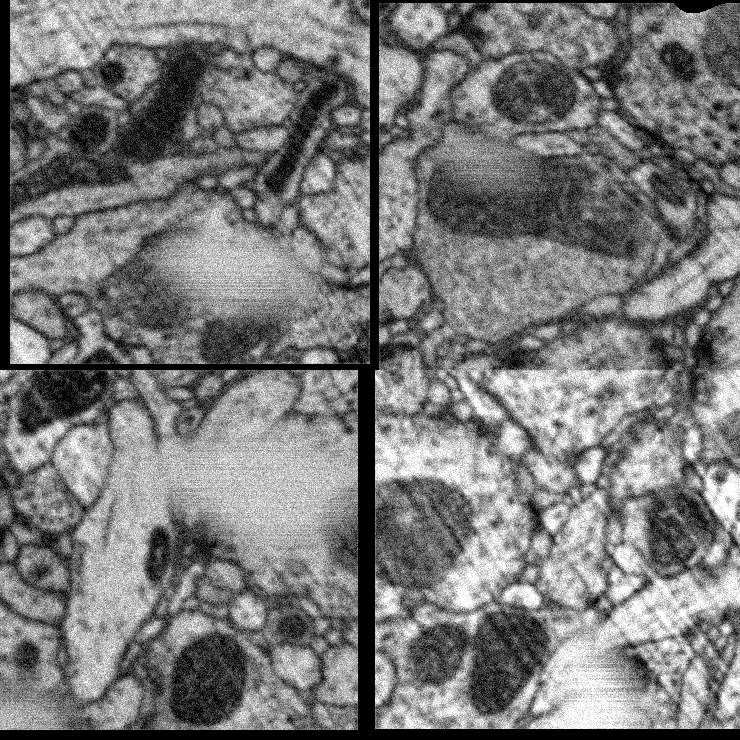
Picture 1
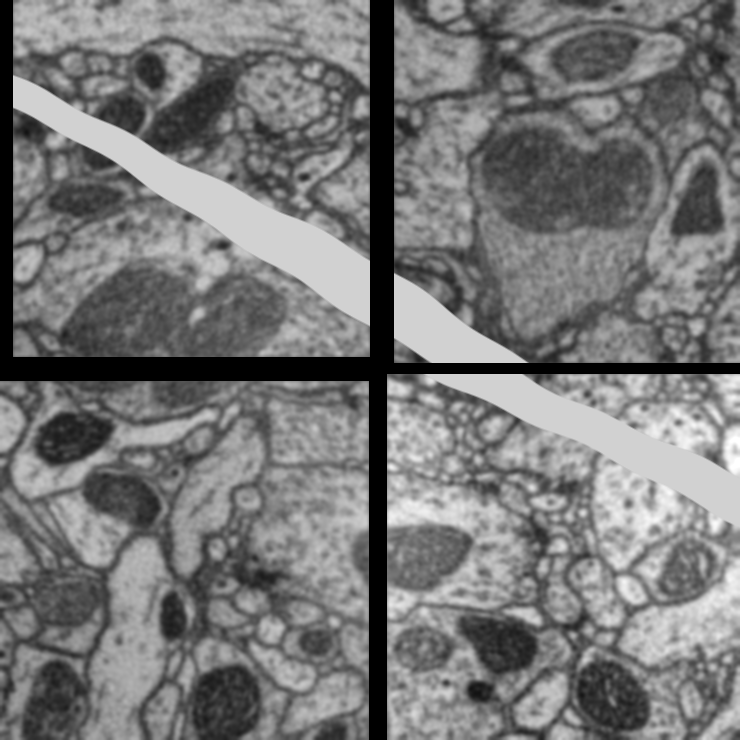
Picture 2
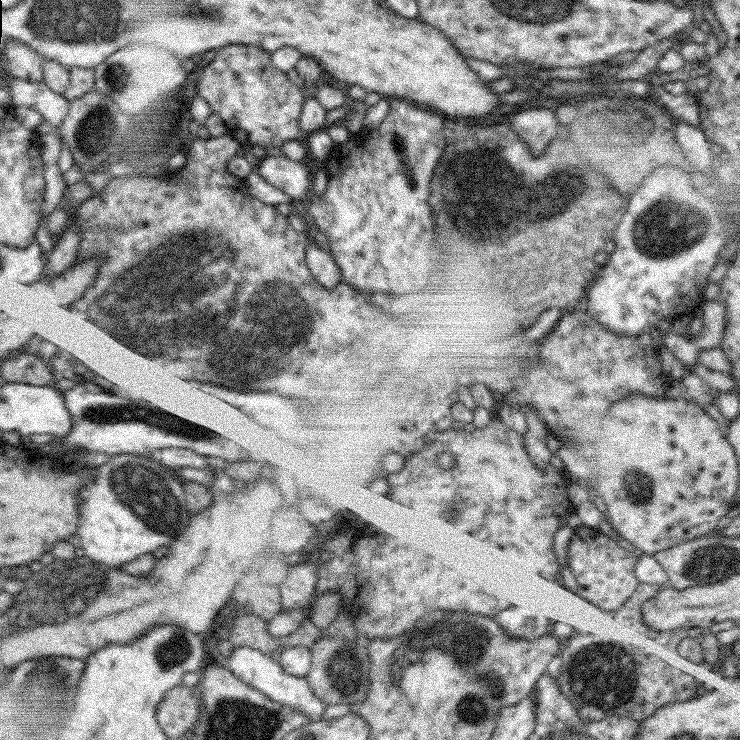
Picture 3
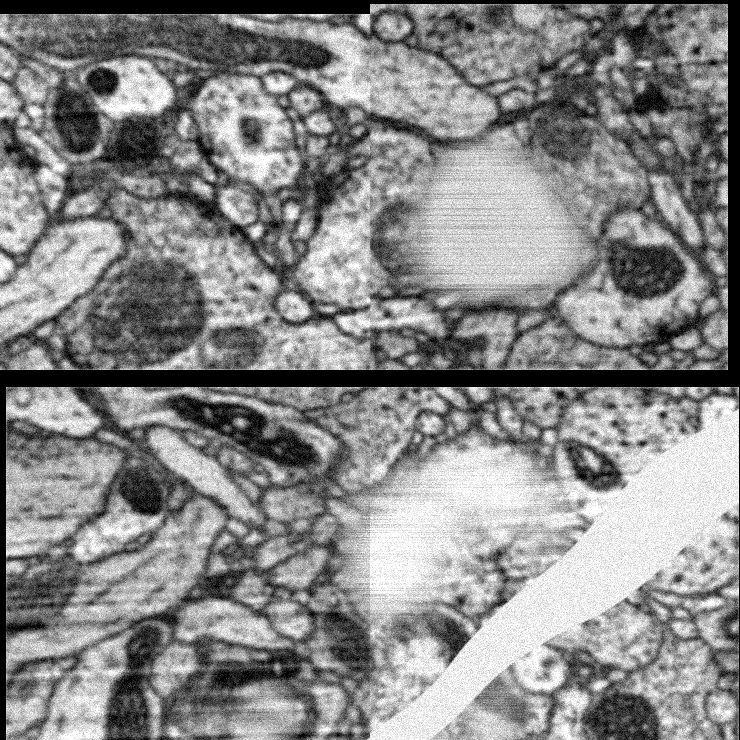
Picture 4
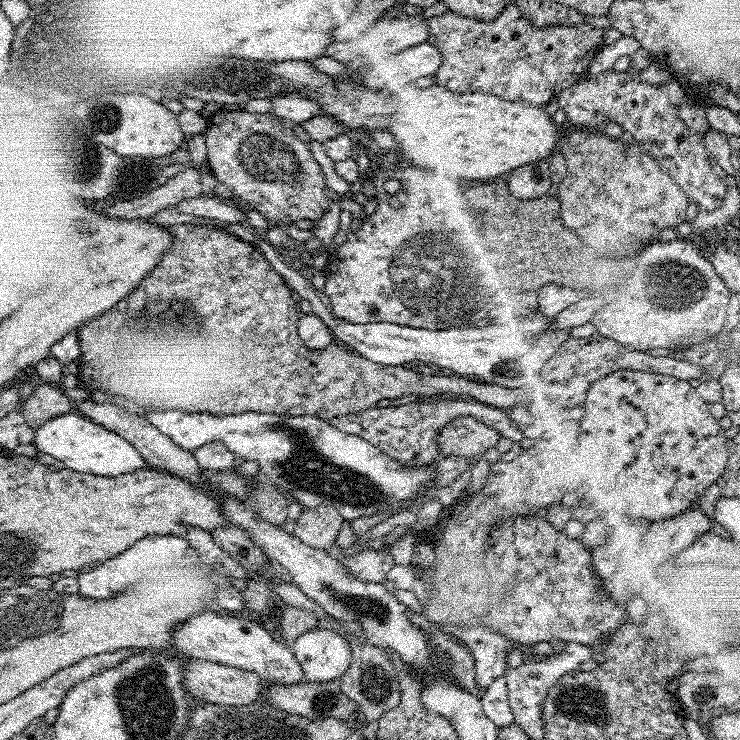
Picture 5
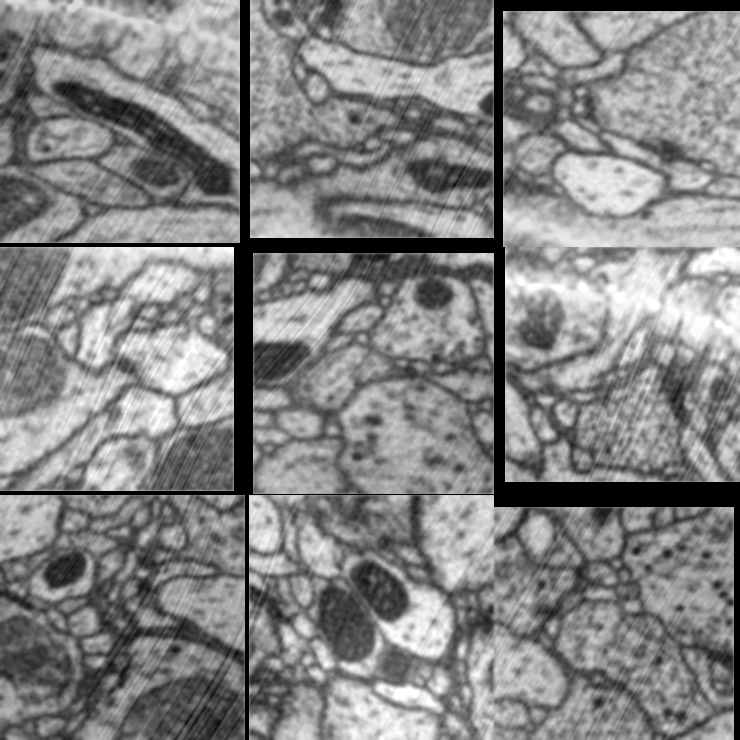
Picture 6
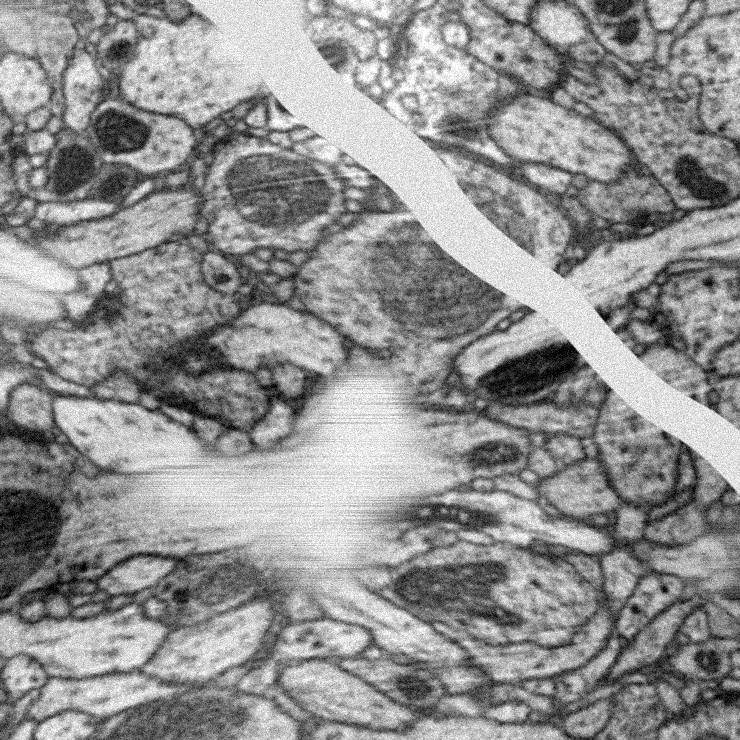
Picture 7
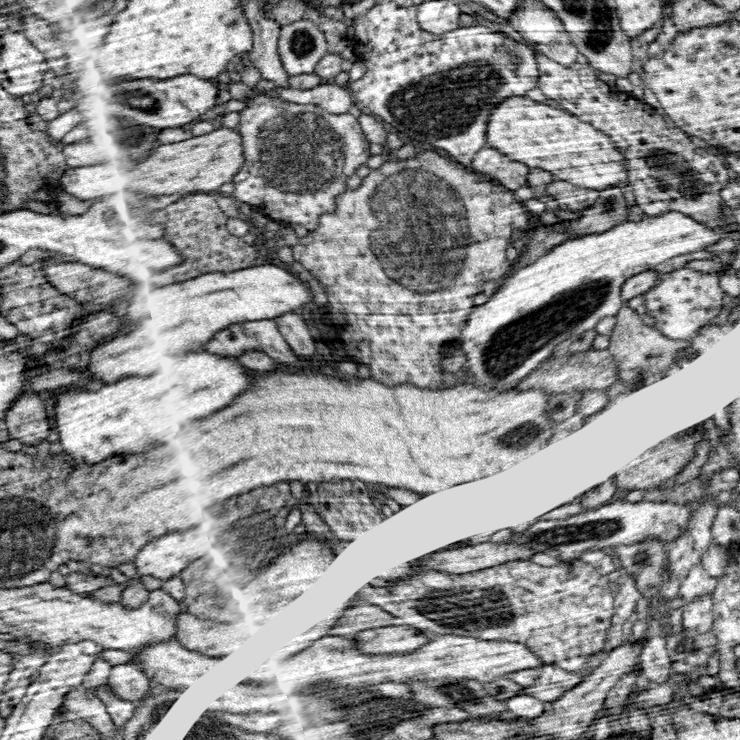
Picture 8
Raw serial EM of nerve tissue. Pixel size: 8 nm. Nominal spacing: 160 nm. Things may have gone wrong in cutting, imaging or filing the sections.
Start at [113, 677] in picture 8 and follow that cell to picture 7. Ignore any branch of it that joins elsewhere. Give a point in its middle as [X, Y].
[61, 733]

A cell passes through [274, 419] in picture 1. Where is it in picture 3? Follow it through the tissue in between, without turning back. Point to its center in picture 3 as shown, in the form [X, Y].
[65, 612]

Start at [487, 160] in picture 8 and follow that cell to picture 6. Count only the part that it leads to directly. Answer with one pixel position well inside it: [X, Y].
[507, 714]

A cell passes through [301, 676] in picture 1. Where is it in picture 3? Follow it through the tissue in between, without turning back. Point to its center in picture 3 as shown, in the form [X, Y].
[251, 667]

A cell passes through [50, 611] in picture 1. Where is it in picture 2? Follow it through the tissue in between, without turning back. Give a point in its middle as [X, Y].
[22, 622]

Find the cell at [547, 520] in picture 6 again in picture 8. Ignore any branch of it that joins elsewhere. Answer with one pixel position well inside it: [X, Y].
[539, 26]

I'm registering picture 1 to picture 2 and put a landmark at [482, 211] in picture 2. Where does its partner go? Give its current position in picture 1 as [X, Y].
[428, 227]

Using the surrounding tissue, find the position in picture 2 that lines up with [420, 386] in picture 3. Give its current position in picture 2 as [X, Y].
[420, 434]

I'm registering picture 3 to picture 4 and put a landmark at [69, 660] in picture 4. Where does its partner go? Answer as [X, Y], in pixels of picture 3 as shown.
[90, 675]

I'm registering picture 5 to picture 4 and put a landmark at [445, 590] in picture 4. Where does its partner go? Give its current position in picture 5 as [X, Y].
[452, 597]

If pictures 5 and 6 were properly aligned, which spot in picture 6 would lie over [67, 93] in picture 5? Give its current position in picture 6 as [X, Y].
[337, 554]

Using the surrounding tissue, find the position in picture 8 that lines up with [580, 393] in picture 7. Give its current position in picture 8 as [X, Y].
[570, 350]

